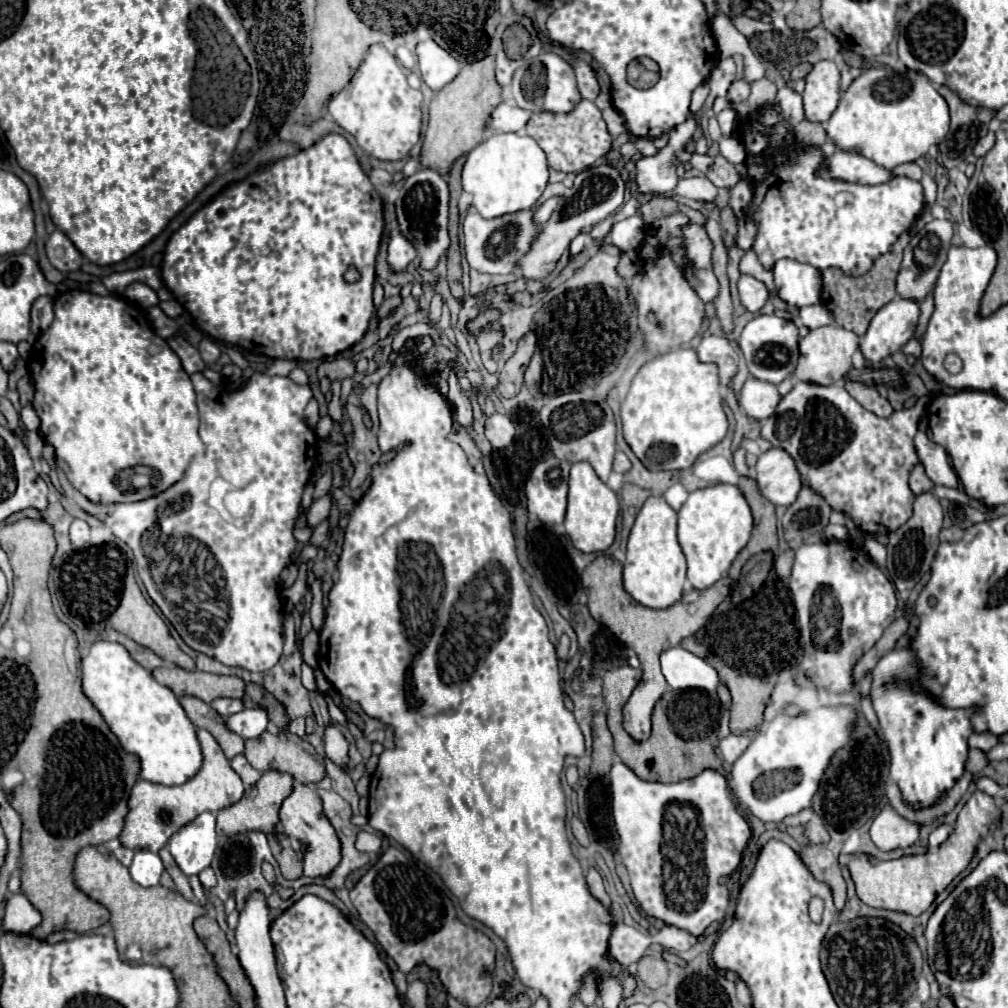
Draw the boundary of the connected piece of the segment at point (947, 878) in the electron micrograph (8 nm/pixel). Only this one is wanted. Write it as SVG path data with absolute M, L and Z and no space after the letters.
M976 790L972 798L964 804L962 812L958 814L954 834L940 846L938 852L928 852L922 856L902 856L898 860L888 860L888 862L874 860L866 854L848 854L842 856L842 862L850 868L852 880L856 884L856 892L864 904L880 910L920 916L932 906L936 894L944 892L950 886L950 882L970 866L972 858L978 852L980 836L990 834L990 826L998 824L1000 818L1002 814L994 798Z

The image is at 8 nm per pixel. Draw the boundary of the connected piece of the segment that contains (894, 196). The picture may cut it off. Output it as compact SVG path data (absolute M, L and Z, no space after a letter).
M758 118L744 120L740 128L740 140L748 154L746 164L762 164L770 170L764 180L754 184L754 196L748 206L748 216L758 226L752 250L766 270L772 270L780 258L790 258L810 264L820 272L840 268L846 276L858 278L866 274L874 266L874 260L886 254L898 236L920 216L924 208L920 182L896 176L892 182L870 186L820 178L818 172L826 160L820 146L788 150L792 142L786 142L776 154L766 156L770 134L772 126L762 124Z

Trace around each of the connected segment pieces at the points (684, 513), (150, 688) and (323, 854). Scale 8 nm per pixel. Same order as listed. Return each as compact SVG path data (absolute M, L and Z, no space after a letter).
M716 484L694 490L678 512L678 542L688 560L688 580L692 586L704 590L724 578L732 560L748 544L752 528L752 510L738 486Z
M94 642L82 658L84 694L104 714L112 732L130 754L140 758L140 778L166 786L180 786L202 768L202 748L196 726L186 716L178 696L162 686L152 672L140 666L118 642Z
M296 784L294 786L294 792L282 802L280 824L282 824L282 830L290 838L308 842L308 854L304 858L304 876L308 876L308 878L326 878L334 872L334 868L342 860L342 844L336 836L334 826L328 822L328 818L322 812L322 800L316 794L314 786L306 786L306 784Z

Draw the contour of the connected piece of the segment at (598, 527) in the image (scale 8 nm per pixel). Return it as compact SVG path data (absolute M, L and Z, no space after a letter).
M576 462L570 470L570 492L568 492L568 510L566 510L566 534L572 538L572 544L590 554L604 552L612 546L616 538L616 518L620 512L618 496L610 490L598 474L588 466L588 462Z

